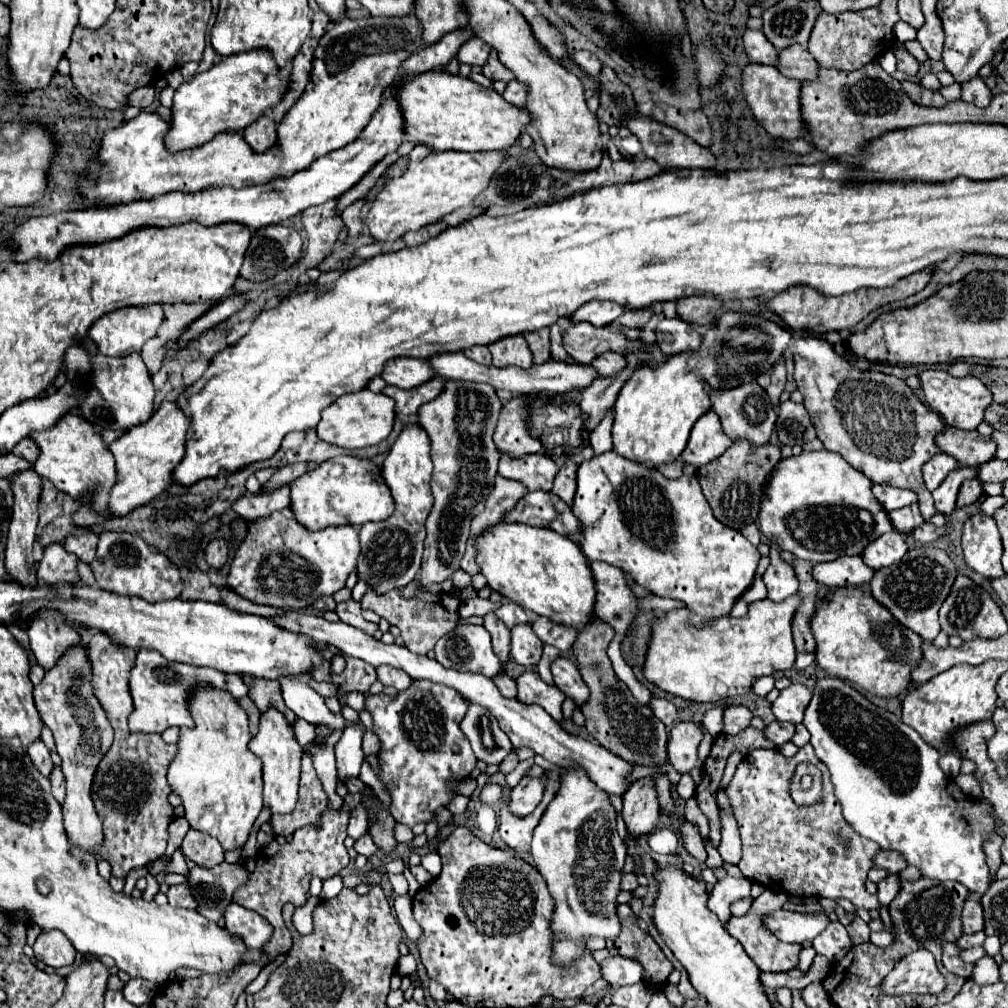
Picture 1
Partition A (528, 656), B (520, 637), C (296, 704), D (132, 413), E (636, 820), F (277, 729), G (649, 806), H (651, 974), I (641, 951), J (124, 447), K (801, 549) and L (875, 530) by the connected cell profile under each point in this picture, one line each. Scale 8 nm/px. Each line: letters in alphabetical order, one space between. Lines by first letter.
A B
C
D
E G
F
H I
J
K L

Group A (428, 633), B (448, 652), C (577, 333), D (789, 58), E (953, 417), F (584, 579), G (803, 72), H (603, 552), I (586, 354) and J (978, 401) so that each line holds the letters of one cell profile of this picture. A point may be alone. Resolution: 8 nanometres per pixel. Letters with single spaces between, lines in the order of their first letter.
A
B
C I
D G
E J
F
H

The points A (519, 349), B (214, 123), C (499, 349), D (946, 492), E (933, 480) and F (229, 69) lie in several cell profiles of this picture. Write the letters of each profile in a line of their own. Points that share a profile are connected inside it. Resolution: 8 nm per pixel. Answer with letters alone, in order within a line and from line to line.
A C
B F
D
E

